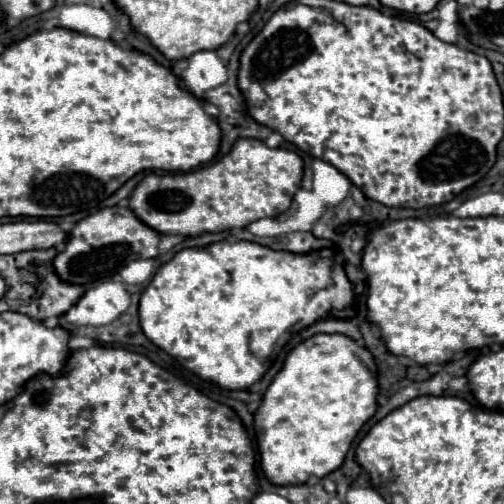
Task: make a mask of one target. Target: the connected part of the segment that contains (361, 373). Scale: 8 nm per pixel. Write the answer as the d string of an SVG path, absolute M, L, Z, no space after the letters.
M315 334L299 342L285 356L283 368L267 386L261 406L253 414L259 464L267 480L277 486L295 486L305 484L311 474L323 478L337 470L361 426L375 414L377 394L377 366L367 348L357 346L351 338L341 334Z

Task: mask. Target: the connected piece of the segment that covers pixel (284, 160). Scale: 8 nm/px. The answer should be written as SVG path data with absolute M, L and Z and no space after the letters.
M237 138L231 152L219 160L181 174L147 174L131 192L129 208L135 216L159 232L161 236L199 236L205 232L223 232L231 228L245 228L261 218L275 218L283 214L297 188L301 186L303 160L285 148L269 148L255 138Z

